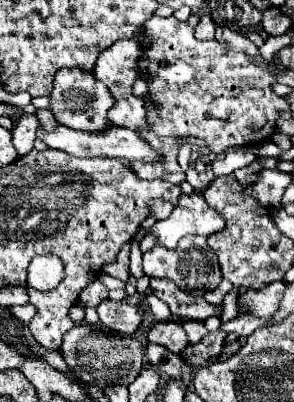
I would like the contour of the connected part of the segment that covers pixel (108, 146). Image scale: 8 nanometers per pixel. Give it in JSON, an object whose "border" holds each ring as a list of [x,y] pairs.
{"border":[[[57,125],[55,131],[47,133],[41,127],[37,129],[37,137],[43,139],[49,147],[53,149],[61,149],[65,153],[71,153],[75,157],[115,157],[115,159],[125,159],[125,161],[141,161],[141,163],[153,163],[157,161],[153,155],[153,149],[149,147],[149,143],[145,143],[135,131],[125,129],[125,127],[109,127],[103,133],[83,133],[83,131],[73,131],[69,127]]]}

